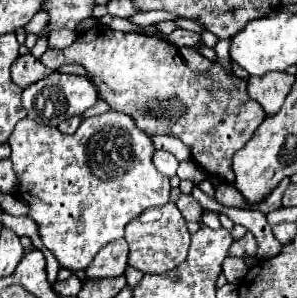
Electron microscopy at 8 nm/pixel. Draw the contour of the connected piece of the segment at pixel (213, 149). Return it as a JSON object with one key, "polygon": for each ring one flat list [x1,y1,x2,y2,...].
{"polygon":[[95,25,81,33,71,47,63,51,47,49,41,63,49,69,59,69,65,63,83,65,93,75,103,101,131,115,147,135,179,137,205,173,217,175,229,185,235,183,231,169,233,155,253,137,265,119,261,105,247,93,247,81,229,75,217,63,207,73,191,71,177,53,177,47,157,37]]}

